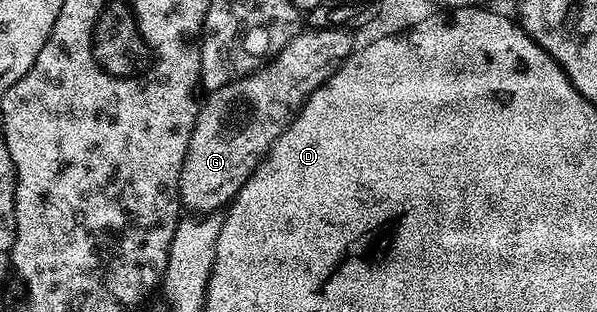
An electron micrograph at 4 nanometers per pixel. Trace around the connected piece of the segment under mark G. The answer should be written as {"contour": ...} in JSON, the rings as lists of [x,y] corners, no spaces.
{"contour":[[[314,28],[313,30],[303,30],[299,32],[296,38],[292,38],[292,42],[288,42],[284,45],[276,55],[271,56],[270,59],[265,61],[262,67],[258,68],[256,71],[248,73],[247,76],[242,76],[239,80],[234,80],[231,84],[225,84],[224,86],[213,89],[213,91],[207,95],[210,97],[208,97],[207,100],[203,99],[201,101],[194,128],[190,131],[188,150],[184,154],[184,162],[182,163],[180,178],[178,179],[178,198],[181,207],[185,209],[185,211],[187,208],[187,210],[190,211],[187,213],[190,214],[214,214],[218,212],[216,211],[217,208],[219,208],[219,210],[225,209],[230,201],[233,200],[235,194],[242,189],[246,179],[254,173],[254,167],[257,166],[258,161],[265,156],[266,151],[274,145],[276,138],[280,138],[280,134],[284,134],[286,127],[294,121],[298,109],[305,104],[306,99],[308,99],[332,73],[337,72],[338,67],[347,60],[350,53],[353,51],[355,51],[354,38],[346,28]]]}

